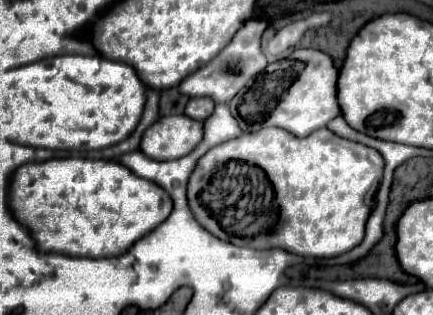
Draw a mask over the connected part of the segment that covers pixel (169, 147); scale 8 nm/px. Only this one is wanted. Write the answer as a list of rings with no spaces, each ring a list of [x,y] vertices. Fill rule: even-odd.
[[[186,115],[160,117],[148,127],[140,141],[140,151],[158,161],[172,161],[188,155],[202,139],[202,123],[190,121]]]

